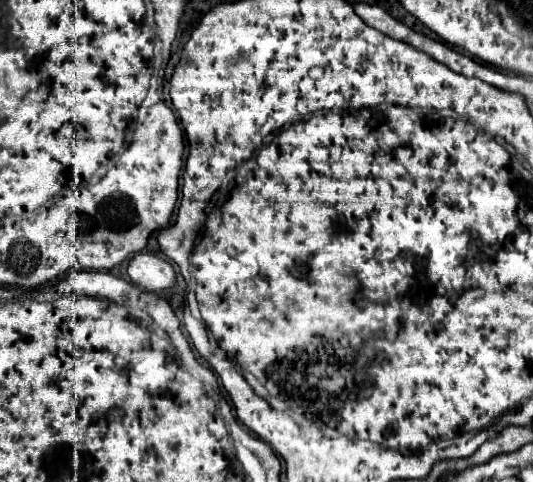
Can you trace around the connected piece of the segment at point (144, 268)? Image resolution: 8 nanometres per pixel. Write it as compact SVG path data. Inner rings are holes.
M136 254L128 264L130 280L150 292L162 292L176 284L176 272L170 262L154 254Z

